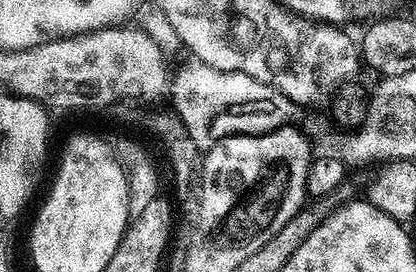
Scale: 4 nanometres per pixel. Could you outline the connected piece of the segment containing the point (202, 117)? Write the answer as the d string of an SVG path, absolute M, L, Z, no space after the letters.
M188 59L180 70L175 70L171 101L171 108L182 119L188 138L200 151L208 150L224 137L239 133L268 133L277 129L285 124L284 112L290 109L290 102L274 87L258 83L258 79L250 79L250 75L218 71L195 59Z

